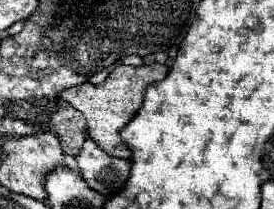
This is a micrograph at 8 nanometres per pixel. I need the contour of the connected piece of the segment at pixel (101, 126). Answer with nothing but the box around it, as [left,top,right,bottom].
[62,63,168,159]

